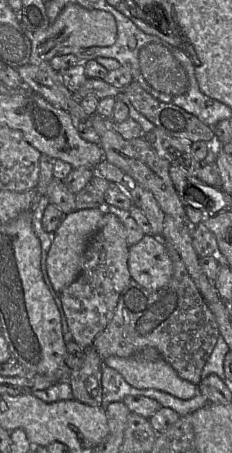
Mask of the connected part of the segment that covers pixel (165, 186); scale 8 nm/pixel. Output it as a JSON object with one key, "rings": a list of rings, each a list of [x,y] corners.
{"rings":[[[95,114],[86,120],[90,122],[91,126],[100,136],[100,147],[104,152],[105,160],[120,168],[139,185],[150,191],[166,215],[187,222],[185,204],[177,193],[169,174],[171,163],[159,156],[143,136],[135,139],[123,138],[113,129],[111,119]]]}

